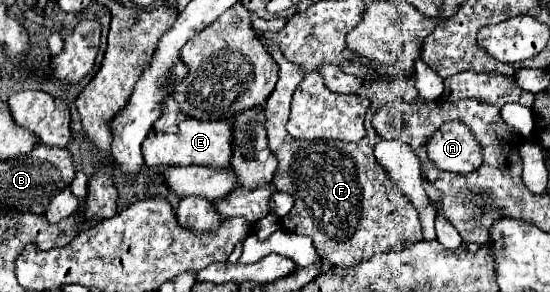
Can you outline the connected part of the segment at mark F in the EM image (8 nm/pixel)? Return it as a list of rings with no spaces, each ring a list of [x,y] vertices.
[[[271,50],[271,56],[279,64],[279,82],[265,102],[269,148],[279,160],[273,186],[295,198],[295,206],[291,214],[281,218],[281,226],[289,232],[311,236],[317,254],[333,266],[353,266],[377,252],[403,250],[423,240],[417,210],[373,154],[373,146],[381,138],[371,124],[365,126],[367,138],[349,144],[341,140],[307,142],[289,136],[285,130],[287,110],[303,72],[287,62],[279,50]]]

